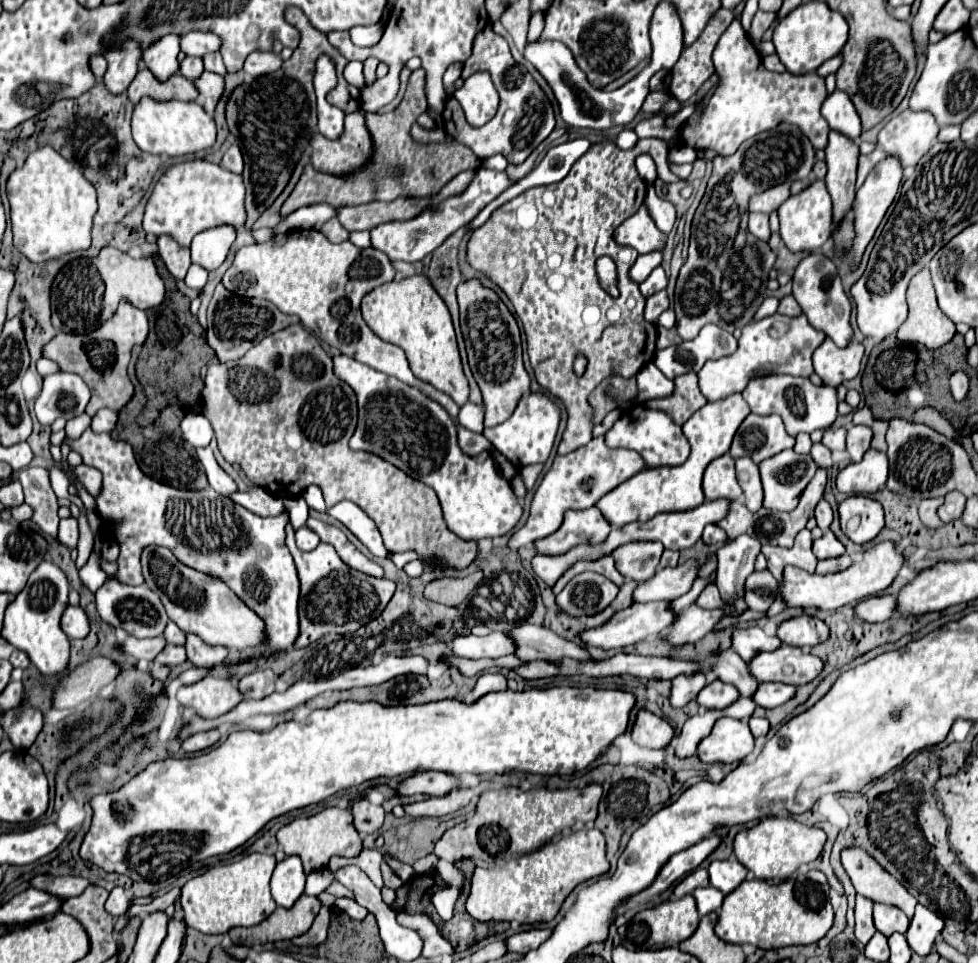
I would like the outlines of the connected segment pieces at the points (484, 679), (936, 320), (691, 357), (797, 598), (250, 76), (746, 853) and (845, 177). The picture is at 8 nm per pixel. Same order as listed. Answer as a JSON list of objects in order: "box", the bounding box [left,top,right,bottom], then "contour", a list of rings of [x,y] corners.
[{"box":[471,673,507,699],"contour":[[[485,673],[479,677],[475,689],[471,691],[471,699],[479,699],[491,691],[505,691],[507,689],[507,679],[503,675],[491,675],[491,673]]]},{"box":[897,269,955,349],"contour":[[[923,269],[919,271],[911,283],[909,283],[909,289],[907,289],[907,303],[909,303],[909,317],[907,321],[899,327],[897,331],[897,339],[901,343],[921,343],[925,345],[927,349],[939,349],[943,345],[947,345],[953,335],[955,335],[955,323],[951,319],[947,319],[939,305],[937,305],[937,299],[935,299],[935,287],[931,283],[931,275],[929,275],[929,269]]]},{"box":[653,325,737,379],"contour":[[[705,325],[695,339],[657,351],[653,363],[665,377],[675,379],[677,375],[699,371],[707,359],[719,359],[733,353],[735,347],[737,339],[729,331],[717,325]]]},{"box":[759,541,903,611],"contour":[[[883,541],[875,547],[871,547],[869,551],[865,551],[861,561],[855,561],[849,569],[839,571],[839,573],[831,573],[831,575],[815,575],[813,573],[811,575],[803,569],[787,567],[783,571],[783,579],[777,583],[775,591],[763,587],[763,589],[759,589],[759,593],[763,597],[771,597],[771,595],[775,599],[781,597],[787,607],[795,607],[795,609],[815,607],[815,609],[831,611],[831,609],[841,609],[845,605],[857,605],[859,601],[885,591],[893,583],[901,565],[903,565],[903,559],[895,553],[895,545],[889,541]]]},{"box":[243,51,283,84],"contour":[[[257,51],[247,57],[243,71],[247,73],[247,83],[251,84],[259,75],[269,75],[271,71],[277,71],[281,65],[283,65],[283,59],[279,55],[275,55],[271,51],[267,51],[267,53]]]},{"box":[733,817,825,881],"contour":[[[767,817],[757,825],[743,829],[735,835],[733,847],[735,857],[749,871],[755,873],[757,879],[763,881],[783,881],[790,878],[803,863],[811,863],[819,857],[825,845],[825,831],[819,827],[807,827],[793,817]]]},{"box":[827,131,859,225],"contour":[[[837,131],[829,133],[827,155],[827,173],[829,173],[829,195],[833,199],[835,225],[851,211],[855,199],[855,179],[859,163],[859,141],[847,139]]]}]

